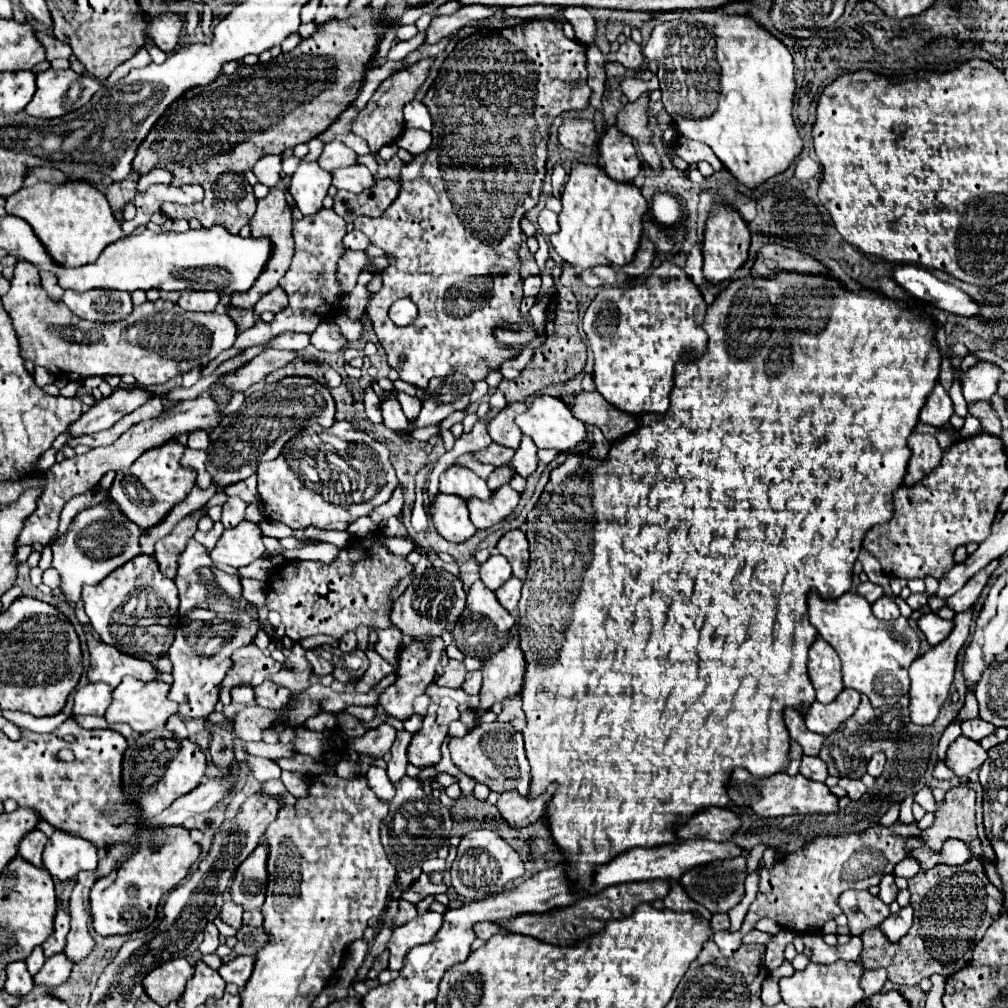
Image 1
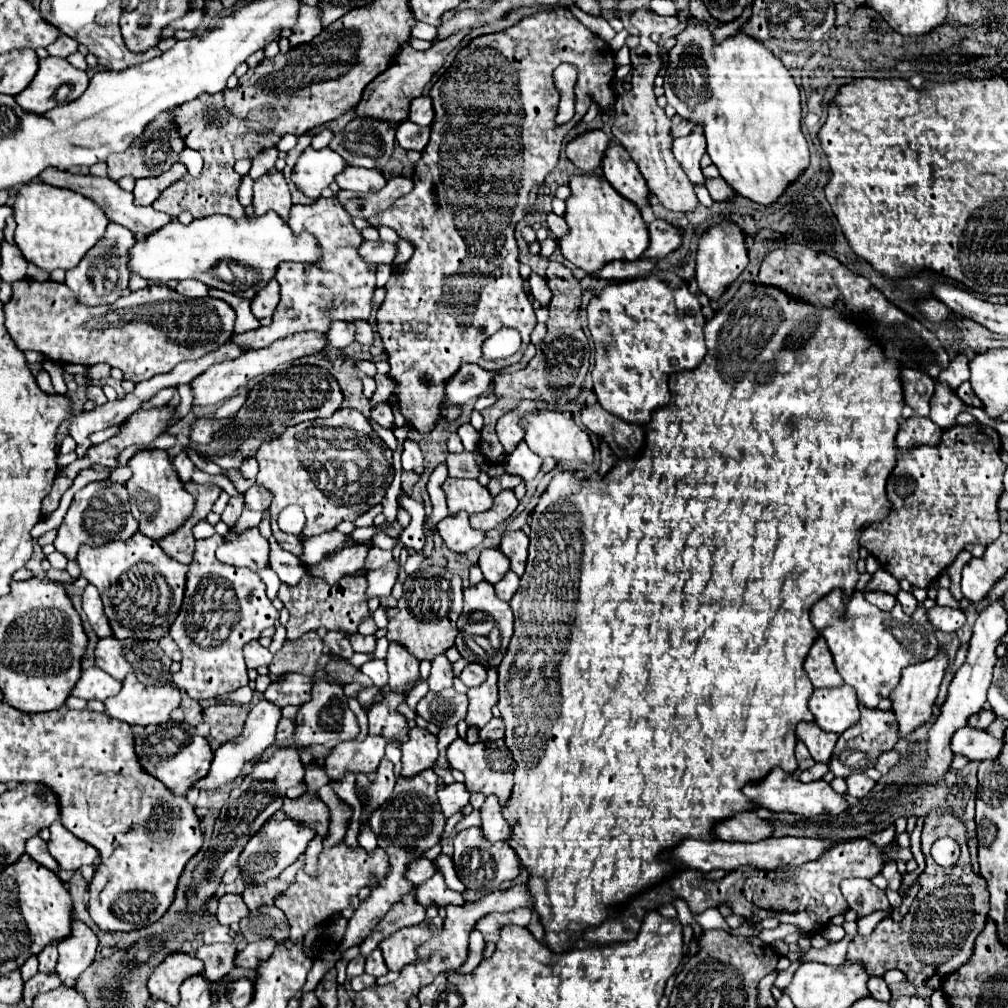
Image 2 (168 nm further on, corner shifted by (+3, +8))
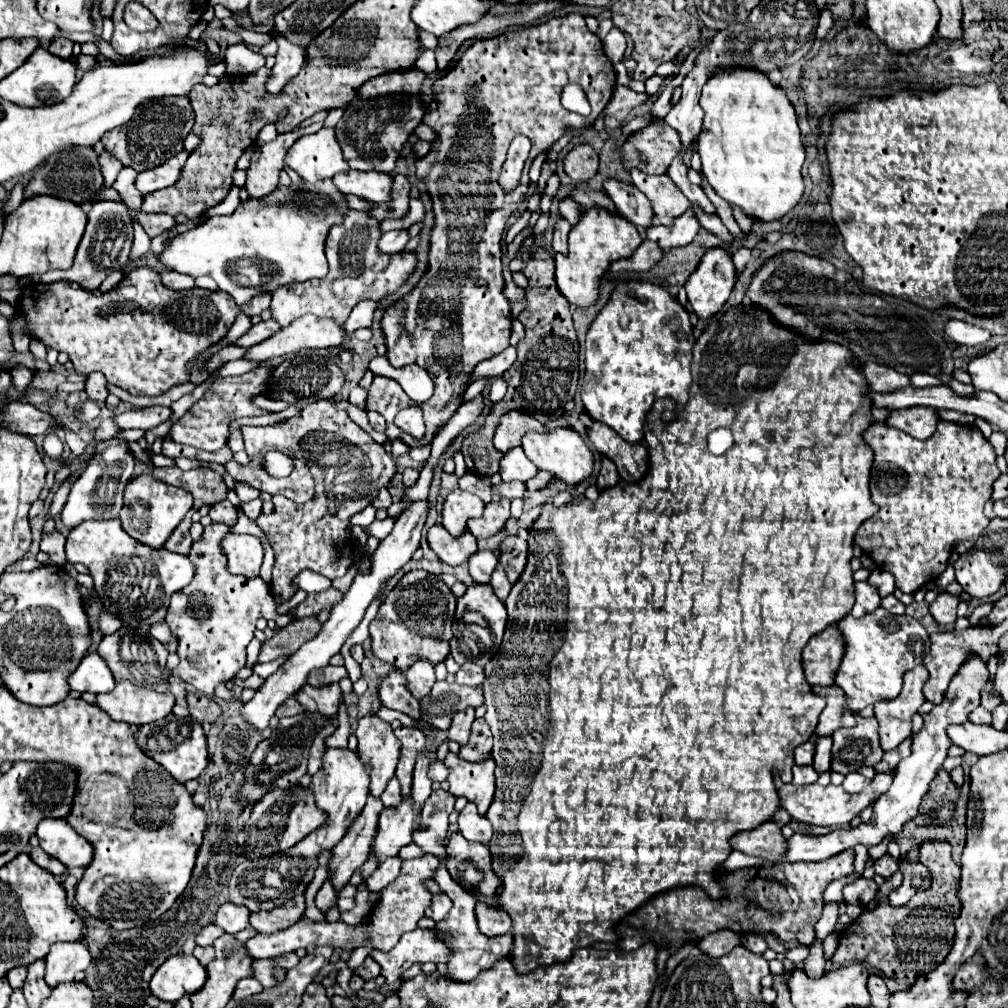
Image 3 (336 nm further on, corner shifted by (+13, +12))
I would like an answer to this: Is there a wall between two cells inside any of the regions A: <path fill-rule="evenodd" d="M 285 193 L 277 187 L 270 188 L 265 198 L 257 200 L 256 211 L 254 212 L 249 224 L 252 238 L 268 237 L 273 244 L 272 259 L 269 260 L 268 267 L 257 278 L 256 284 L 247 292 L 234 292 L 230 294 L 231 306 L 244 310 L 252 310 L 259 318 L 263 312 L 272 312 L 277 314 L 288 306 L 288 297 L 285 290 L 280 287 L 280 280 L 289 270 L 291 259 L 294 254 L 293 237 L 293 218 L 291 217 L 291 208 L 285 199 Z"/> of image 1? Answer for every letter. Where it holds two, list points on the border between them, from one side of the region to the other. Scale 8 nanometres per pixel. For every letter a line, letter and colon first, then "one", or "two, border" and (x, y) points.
A: two, border (279, 285), (273, 287), (262, 296), (254, 304), (252, 310)

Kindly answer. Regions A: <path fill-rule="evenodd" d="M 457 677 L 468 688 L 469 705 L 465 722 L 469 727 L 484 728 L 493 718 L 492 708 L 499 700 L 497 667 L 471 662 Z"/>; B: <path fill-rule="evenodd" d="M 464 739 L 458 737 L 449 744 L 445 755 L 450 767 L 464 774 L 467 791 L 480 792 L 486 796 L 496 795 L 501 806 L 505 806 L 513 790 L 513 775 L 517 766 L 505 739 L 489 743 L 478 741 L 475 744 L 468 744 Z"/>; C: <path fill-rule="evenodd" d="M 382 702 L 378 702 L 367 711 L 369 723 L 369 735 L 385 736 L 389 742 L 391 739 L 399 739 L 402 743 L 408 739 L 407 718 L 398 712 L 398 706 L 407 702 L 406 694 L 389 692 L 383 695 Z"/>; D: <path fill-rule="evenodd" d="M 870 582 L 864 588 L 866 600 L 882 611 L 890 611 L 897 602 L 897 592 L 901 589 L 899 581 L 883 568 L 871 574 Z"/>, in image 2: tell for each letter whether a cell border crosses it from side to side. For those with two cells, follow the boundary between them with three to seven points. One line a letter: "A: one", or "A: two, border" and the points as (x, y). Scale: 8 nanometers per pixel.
A: two, border (487, 667), (486, 677), (483, 682), (468, 689)
B: one
C: one
D: two, border (864, 591), (879, 590), (895, 596)

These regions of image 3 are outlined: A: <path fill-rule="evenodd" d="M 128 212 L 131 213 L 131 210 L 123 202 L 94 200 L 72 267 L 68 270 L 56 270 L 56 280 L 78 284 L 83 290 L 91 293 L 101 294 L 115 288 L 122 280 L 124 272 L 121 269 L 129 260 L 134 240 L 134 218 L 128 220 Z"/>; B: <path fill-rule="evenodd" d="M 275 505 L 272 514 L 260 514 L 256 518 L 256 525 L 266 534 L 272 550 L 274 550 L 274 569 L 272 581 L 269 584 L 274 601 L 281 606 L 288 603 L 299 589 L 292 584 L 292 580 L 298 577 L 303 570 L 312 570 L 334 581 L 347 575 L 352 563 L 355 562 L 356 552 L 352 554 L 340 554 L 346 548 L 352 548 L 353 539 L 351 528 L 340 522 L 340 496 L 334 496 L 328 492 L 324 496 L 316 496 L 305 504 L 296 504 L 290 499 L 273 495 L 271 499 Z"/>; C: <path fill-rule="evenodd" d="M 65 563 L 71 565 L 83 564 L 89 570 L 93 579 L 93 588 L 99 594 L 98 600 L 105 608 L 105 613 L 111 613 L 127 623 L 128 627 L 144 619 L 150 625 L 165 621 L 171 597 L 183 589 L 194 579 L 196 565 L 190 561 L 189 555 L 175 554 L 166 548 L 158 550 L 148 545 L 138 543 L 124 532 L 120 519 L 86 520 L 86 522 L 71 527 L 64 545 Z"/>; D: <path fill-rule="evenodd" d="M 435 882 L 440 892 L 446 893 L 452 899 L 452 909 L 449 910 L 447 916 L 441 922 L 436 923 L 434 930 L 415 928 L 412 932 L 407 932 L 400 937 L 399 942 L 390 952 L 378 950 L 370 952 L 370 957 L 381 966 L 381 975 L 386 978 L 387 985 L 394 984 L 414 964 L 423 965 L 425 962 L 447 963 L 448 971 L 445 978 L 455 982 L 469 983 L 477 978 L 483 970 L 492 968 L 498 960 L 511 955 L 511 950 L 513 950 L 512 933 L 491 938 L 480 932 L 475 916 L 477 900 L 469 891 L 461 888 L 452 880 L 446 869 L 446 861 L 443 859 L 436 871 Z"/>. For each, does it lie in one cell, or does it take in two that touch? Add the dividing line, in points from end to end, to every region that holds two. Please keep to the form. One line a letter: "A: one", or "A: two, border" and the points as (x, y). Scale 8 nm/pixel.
A: two, border (121, 270), (114, 269), (99, 284), (99, 292)
B: one
C: one
D: two, border (433, 930), (433, 933), (450, 950), (450, 957), (447, 963)

